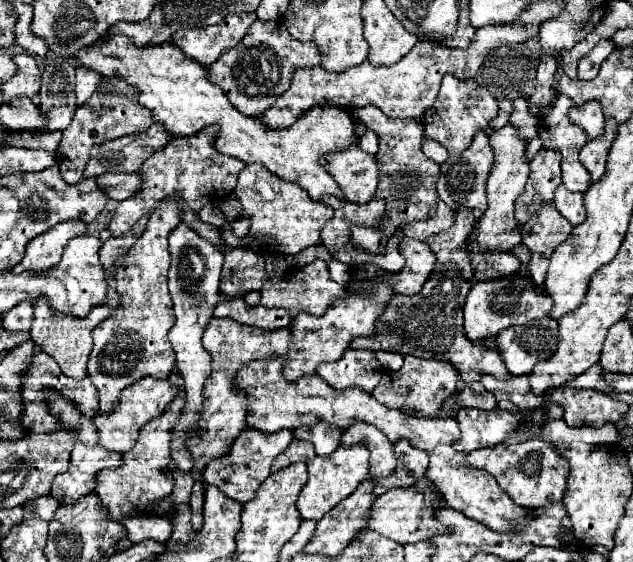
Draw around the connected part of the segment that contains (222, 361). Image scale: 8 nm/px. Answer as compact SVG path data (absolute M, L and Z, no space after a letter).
M213 317L203 333L203 347L211 353L213 357L213 371L209 375L209 379L205 381L205 403L203 403L203 419L201 419L201 431L203 435L201 437L193 437L193 441L189 441L189 449L193 453L193 459L197 461L195 469L191 473L181 473L179 469L175 469L175 463L171 463L171 471L173 471L173 479L177 481L175 483L175 489L173 493L163 499L157 507L155 507L155 513L161 515L169 509L169 505L179 505L179 503L189 503L189 497L191 497L191 489L193 485L191 483L185 483L187 479L191 479L195 475L195 471L203 471L205 469L205 463L215 459L215 457L221 457L229 451L229 443L235 441L239 437L239 433L245 429L245 393L241 393L241 389L237 389L237 385L233 385L233 377L237 375L237 369L241 365L247 365L249 361L255 361L255 359L265 359L265 357L285 357L285 353L289 351L289 343L291 343L291 329L289 327L281 327L281 329L273 329L273 331L265 331L265 329L259 329L259 327L251 327L251 325L243 325L243 323L237 323L233 319L217 319Z

